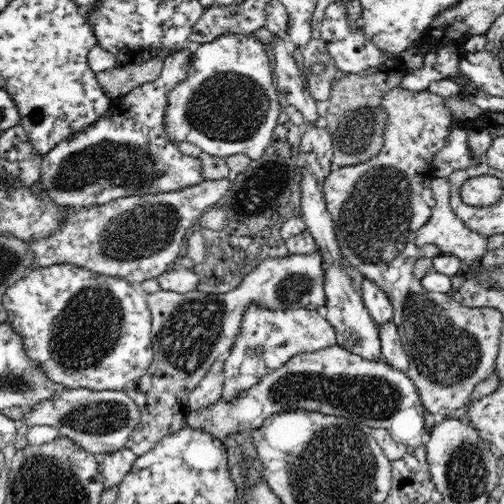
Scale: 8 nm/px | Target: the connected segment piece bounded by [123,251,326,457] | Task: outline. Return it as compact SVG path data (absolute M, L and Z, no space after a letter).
M318 251L312 254L292 254L284 258L266 258L250 272L238 288L232 288L226 294L204 294L204 287L187 293L172 291L158 291L146 294L146 301L152 318L152 345L156 347L150 369L141 378L132 380L124 386L123 391L142 410L137 432L128 444L128 448L138 457L156 447L165 437L184 430L186 412L189 412L188 398L198 383L211 370L212 364L222 361L224 354L235 344L239 336L245 311L249 304L256 303L258 307L274 310L297 310L314 304L321 309L326 306L326 293L324 292L325 270Z

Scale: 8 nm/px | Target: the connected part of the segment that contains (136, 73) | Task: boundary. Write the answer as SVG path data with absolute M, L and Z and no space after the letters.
M151 58L144 64L118 66L95 73L99 86L110 99L128 95L132 89L141 84L156 80L163 69L161 58Z

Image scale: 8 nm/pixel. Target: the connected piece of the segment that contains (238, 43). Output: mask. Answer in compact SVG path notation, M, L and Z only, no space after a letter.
M224 33L216 40L194 46L189 61L188 74L169 93L168 106L164 114L164 129L172 141L190 142L212 156L227 157L244 154L258 160L266 152L278 118L284 105L277 90L272 62L264 44L250 34Z

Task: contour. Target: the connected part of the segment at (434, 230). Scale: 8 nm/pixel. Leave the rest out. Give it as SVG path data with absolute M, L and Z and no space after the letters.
M433 177L429 187L434 191L436 204L431 207L430 218L416 231L415 245L421 247L436 244L441 254L449 252L461 260L462 264L481 259L488 251L487 236L468 228L464 221L456 216L449 201L450 183L445 178Z

